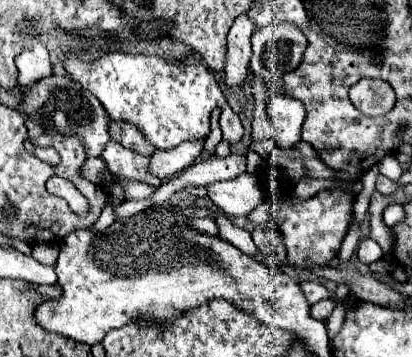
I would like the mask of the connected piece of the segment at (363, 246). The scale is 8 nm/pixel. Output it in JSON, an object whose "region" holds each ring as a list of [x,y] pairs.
{"region":[[[372,238],[360,240],[360,244],[358,244],[358,260],[360,260],[362,264],[372,264],[372,262],[376,262],[380,256],[382,256],[382,248],[380,248]]]}

